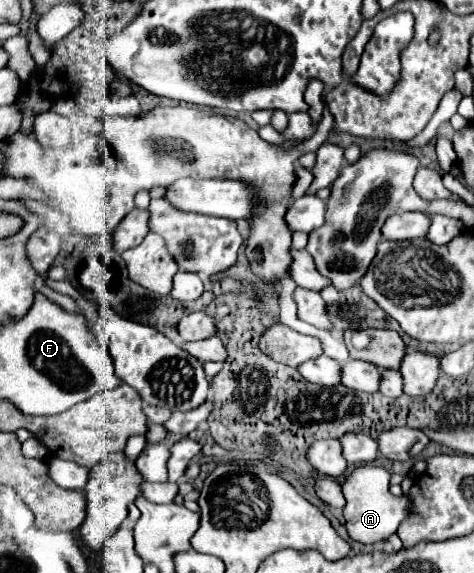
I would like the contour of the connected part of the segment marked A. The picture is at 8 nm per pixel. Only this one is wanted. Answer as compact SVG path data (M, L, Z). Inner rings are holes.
M361 465L343 483L343 493L347 499L347 505L343 509L343 515L347 521L345 527L353 541L363 543L363 545L385 541L389 535L397 533L401 521L411 515L411 503L407 505L407 497L391 495L389 477L391 475L383 467Z

